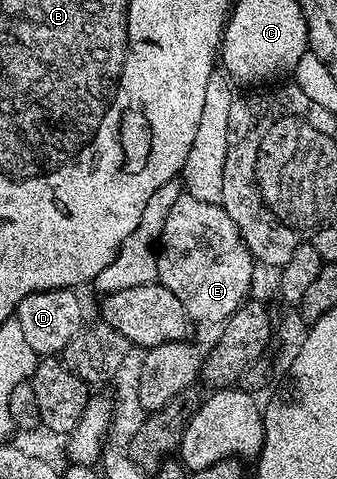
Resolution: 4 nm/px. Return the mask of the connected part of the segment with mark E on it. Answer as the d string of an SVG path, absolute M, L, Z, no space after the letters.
M189 195L177 197L172 203L172 211L168 211L168 219L164 219L164 231L158 249L158 281L165 289L172 291L172 295L176 295L180 303L184 303L184 311L191 322L203 321L206 325L216 324L215 326L225 323L251 296L254 265L256 266L255 257L243 243L236 223L232 223L221 204L213 205Z

